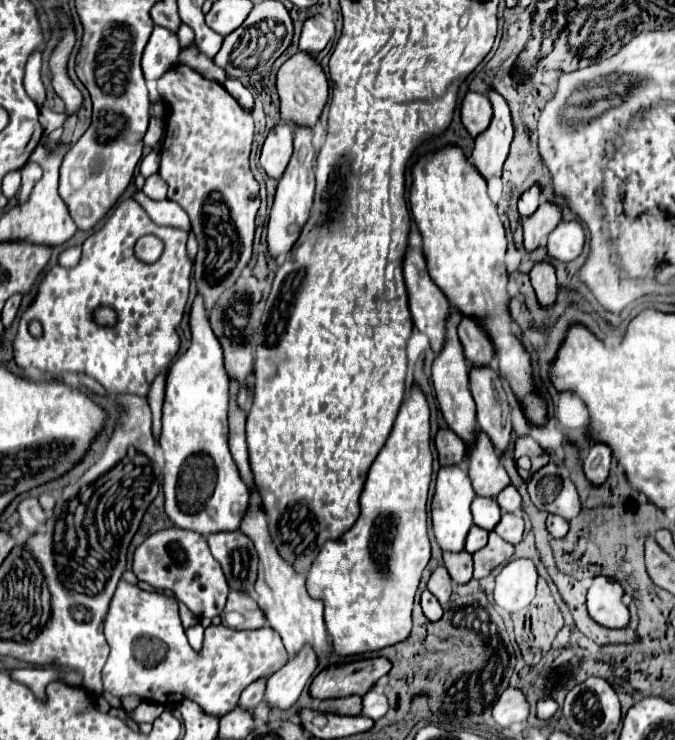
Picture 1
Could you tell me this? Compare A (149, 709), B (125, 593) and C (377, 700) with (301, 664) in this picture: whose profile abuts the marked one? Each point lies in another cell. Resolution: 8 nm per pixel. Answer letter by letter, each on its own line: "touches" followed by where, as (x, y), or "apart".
A: apart
B: touches (279, 668)
C: apart

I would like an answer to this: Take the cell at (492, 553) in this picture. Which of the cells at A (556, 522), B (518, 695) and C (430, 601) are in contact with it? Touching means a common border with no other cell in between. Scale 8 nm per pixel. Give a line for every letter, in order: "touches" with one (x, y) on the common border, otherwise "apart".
A: apart
B: apart
C: apart

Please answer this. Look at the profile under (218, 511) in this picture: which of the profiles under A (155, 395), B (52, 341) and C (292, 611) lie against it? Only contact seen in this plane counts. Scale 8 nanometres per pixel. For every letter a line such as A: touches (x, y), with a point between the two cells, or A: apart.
A: touches (162, 405)
B: touches (172, 361)
C: touches (245, 509)

